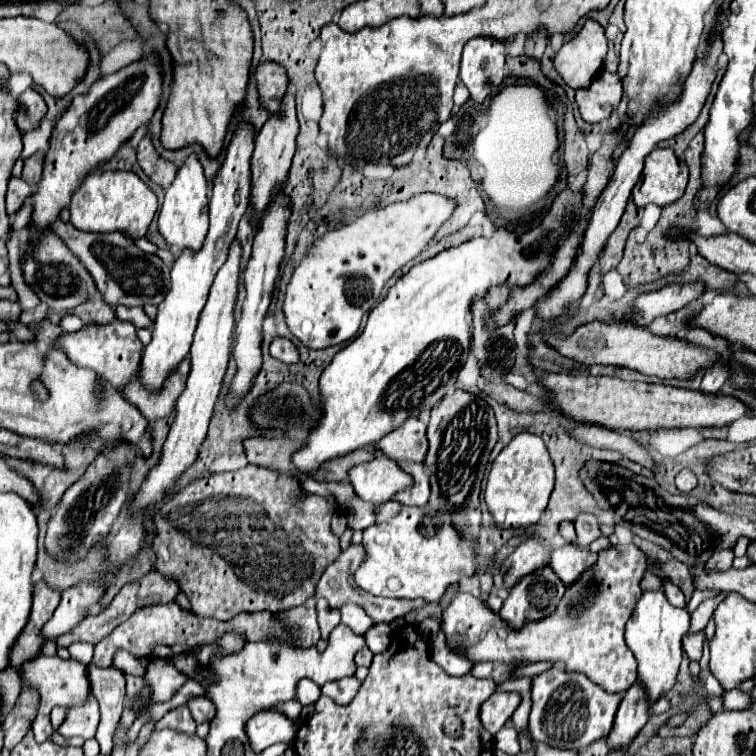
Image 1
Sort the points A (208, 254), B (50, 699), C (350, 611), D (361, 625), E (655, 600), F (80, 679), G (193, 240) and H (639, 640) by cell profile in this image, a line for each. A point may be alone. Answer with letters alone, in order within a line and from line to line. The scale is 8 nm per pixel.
A
B F
C D
E H
G

